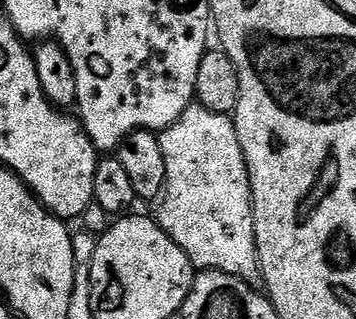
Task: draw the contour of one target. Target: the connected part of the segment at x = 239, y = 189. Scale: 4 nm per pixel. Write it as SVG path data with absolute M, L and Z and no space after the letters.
M191 104L158 139L166 169L166 188L156 213L162 230L184 248L199 271L219 270L257 283L260 271L250 177L233 117Z

